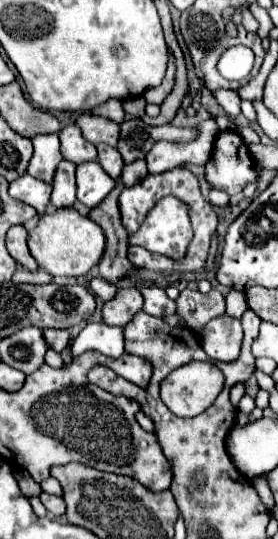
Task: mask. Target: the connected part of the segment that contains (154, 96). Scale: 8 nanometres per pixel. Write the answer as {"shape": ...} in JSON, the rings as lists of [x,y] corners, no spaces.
{"shape":[[[170,55],[168,57],[168,69],[166,69],[166,75],[164,75],[162,83],[158,87],[152,87],[152,89],[144,91],[144,99],[148,103],[162,103],[174,87],[174,75],[176,75],[176,63],[174,63],[174,57]]]}

